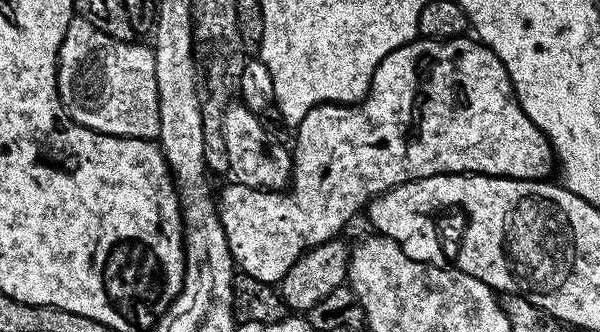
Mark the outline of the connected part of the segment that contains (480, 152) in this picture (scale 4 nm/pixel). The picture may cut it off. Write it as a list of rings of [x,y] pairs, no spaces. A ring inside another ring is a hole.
[[[470,35],[447,37],[445,39],[415,39],[404,47],[392,51],[376,67],[372,75],[369,91],[361,101],[352,105],[317,105],[304,115],[304,119],[296,127],[298,142],[292,145],[292,176],[288,191],[273,189],[253,189],[247,185],[230,183],[230,186],[220,197],[220,216],[222,226],[228,239],[230,254],[234,257],[234,264],[239,270],[252,279],[260,279],[260,283],[277,286],[288,275],[292,263],[300,259],[303,253],[318,248],[326,241],[335,240],[338,233],[354,216],[358,209],[363,210],[373,197],[389,191],[398,184],[408,183],[410,180],[422,179],[425,176],[440,175],[441,173],[483,173],[489,177],[511,177],[525,181],[545,181],[551,176],[550,172],[556,169],[556,154],[550,145],[550,140],[528,119],[528,115],[521,109],[517,96],[514,93],[512,79],[504,67],[504,63],[488,46]]]

